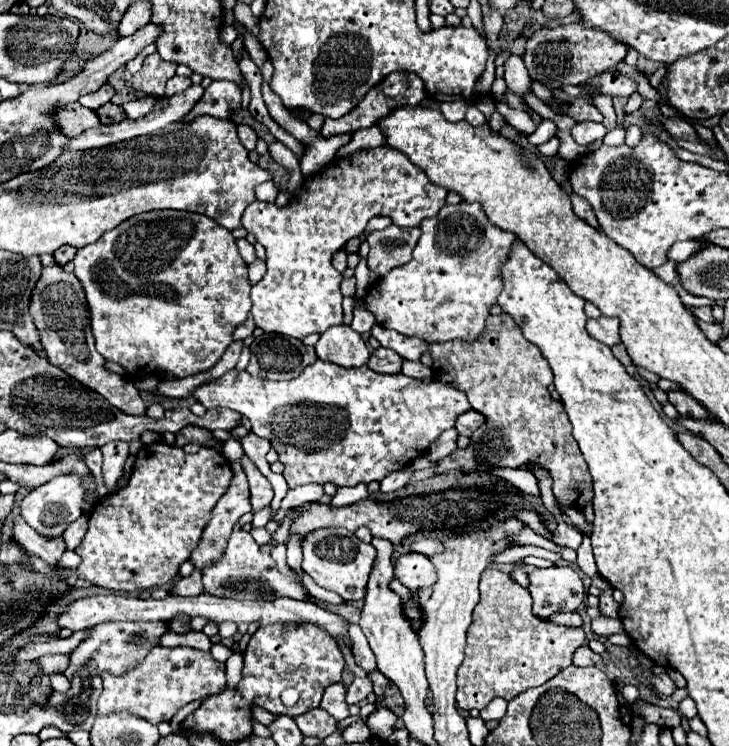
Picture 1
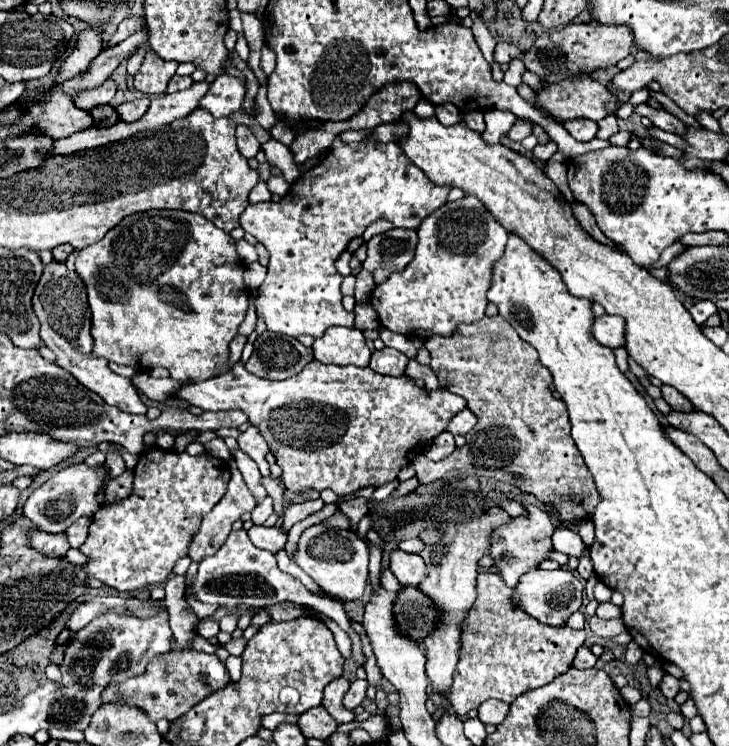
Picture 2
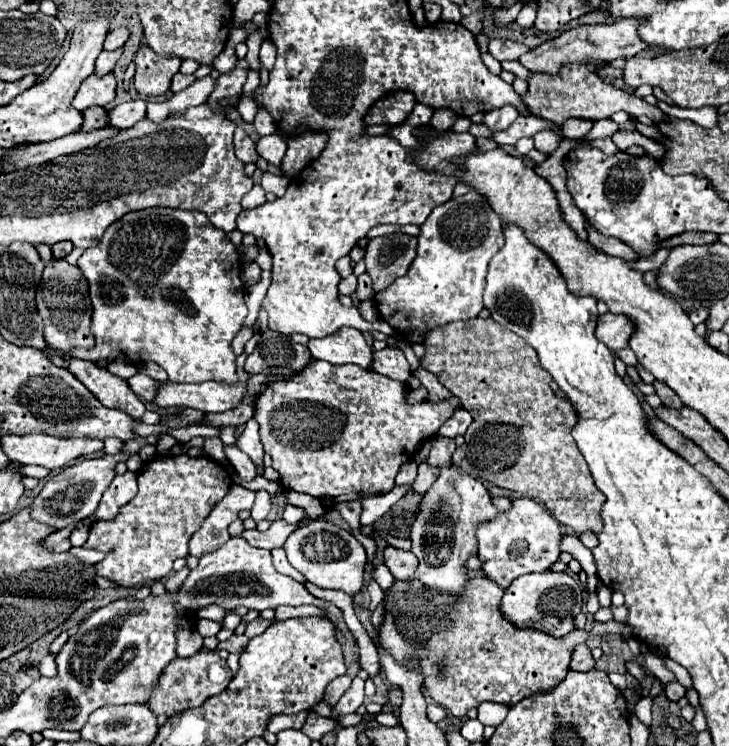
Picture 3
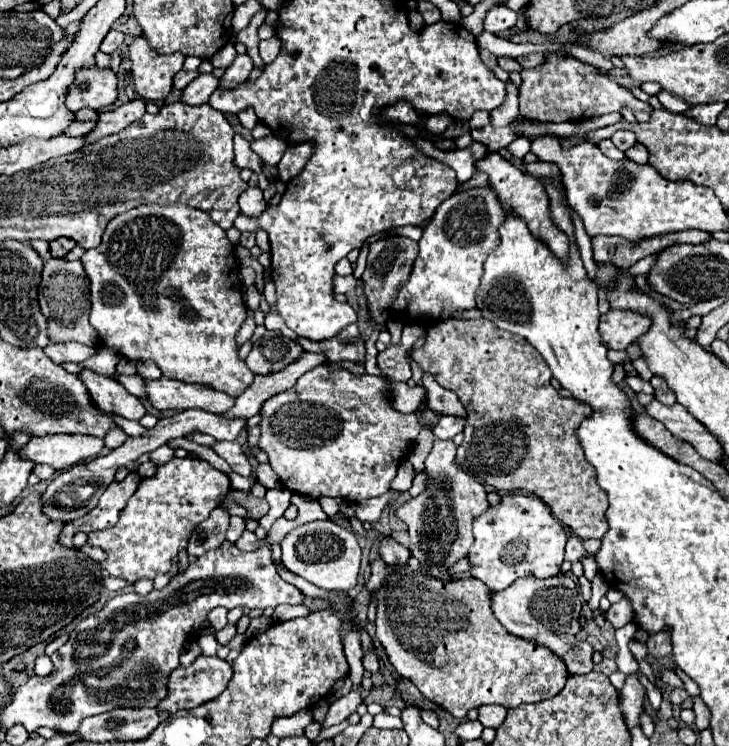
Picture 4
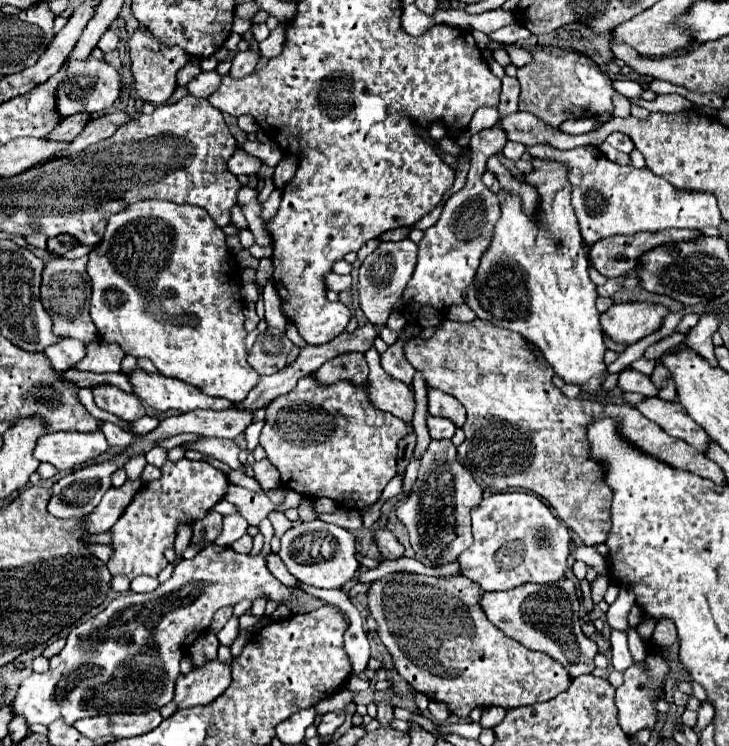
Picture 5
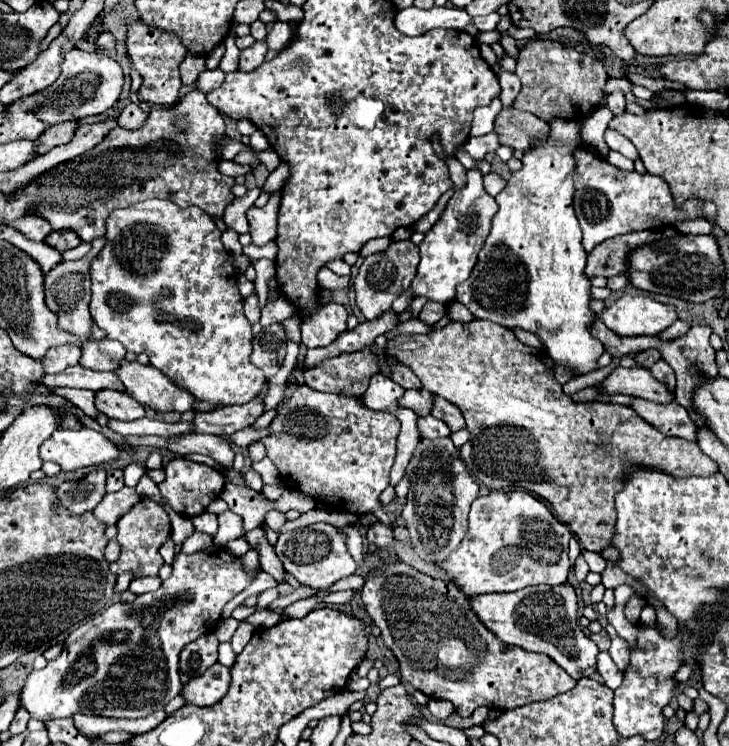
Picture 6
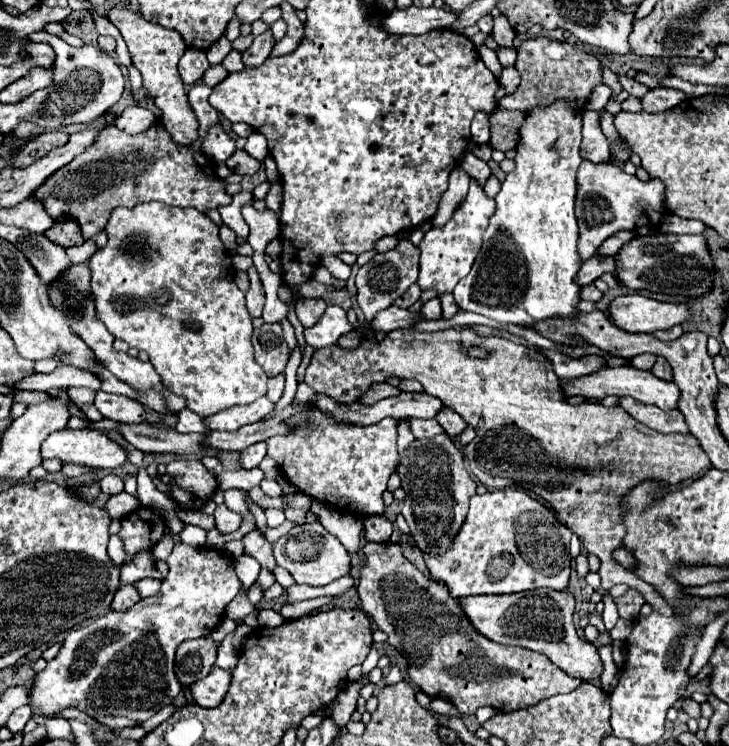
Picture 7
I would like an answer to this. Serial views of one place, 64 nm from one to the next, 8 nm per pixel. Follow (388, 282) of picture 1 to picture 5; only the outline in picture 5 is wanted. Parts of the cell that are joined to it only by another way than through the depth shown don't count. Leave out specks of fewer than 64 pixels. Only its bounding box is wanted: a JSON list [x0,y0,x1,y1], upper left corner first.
[404,128,506,310]

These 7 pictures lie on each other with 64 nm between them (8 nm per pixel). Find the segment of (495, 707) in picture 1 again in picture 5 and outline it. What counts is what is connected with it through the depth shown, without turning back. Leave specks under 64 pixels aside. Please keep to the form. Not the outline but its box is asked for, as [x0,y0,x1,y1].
[480,708,506,728]

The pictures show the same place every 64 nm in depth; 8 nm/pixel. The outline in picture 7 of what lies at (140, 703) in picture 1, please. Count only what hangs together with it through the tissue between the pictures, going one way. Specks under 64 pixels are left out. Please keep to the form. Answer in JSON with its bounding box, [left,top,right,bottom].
[190,666,230,708]

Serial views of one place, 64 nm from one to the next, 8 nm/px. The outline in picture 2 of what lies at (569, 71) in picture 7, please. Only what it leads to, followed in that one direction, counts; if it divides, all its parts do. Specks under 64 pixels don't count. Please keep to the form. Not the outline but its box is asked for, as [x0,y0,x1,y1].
[536,74,684,134]

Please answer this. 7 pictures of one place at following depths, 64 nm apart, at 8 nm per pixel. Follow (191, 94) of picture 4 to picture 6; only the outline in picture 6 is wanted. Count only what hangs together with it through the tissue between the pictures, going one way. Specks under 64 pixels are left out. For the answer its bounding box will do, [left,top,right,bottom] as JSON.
[196,68,224,92]

